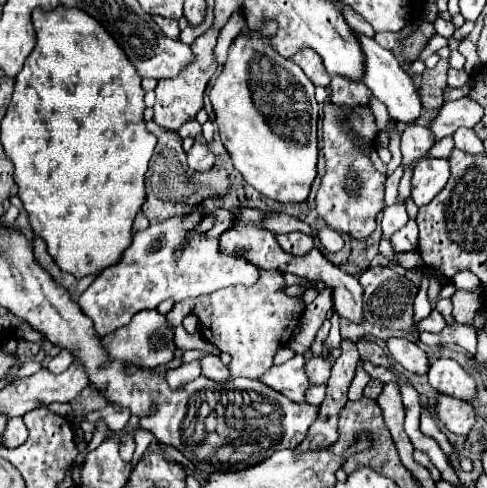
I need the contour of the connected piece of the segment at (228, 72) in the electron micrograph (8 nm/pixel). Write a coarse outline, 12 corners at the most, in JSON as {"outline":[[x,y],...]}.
{"outline":[[260,33],[210,101],[244,181],[302,203],[318,175],[314,83]]}

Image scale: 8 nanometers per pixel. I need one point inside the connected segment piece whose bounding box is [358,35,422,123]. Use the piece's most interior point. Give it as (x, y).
(384, 77)

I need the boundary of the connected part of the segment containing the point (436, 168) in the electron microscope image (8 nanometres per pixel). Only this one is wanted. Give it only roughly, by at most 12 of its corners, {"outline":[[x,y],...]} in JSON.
{"outline":[[446,159],[420,161],[412,177],[412,199],[430,203],[446,185]]}

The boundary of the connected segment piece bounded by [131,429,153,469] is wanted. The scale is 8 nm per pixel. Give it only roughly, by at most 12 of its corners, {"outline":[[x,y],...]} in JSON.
{"outline":[[138,430],[134,435],[136,449],[132,469],[142,458],[152,435],[146,430]]}

